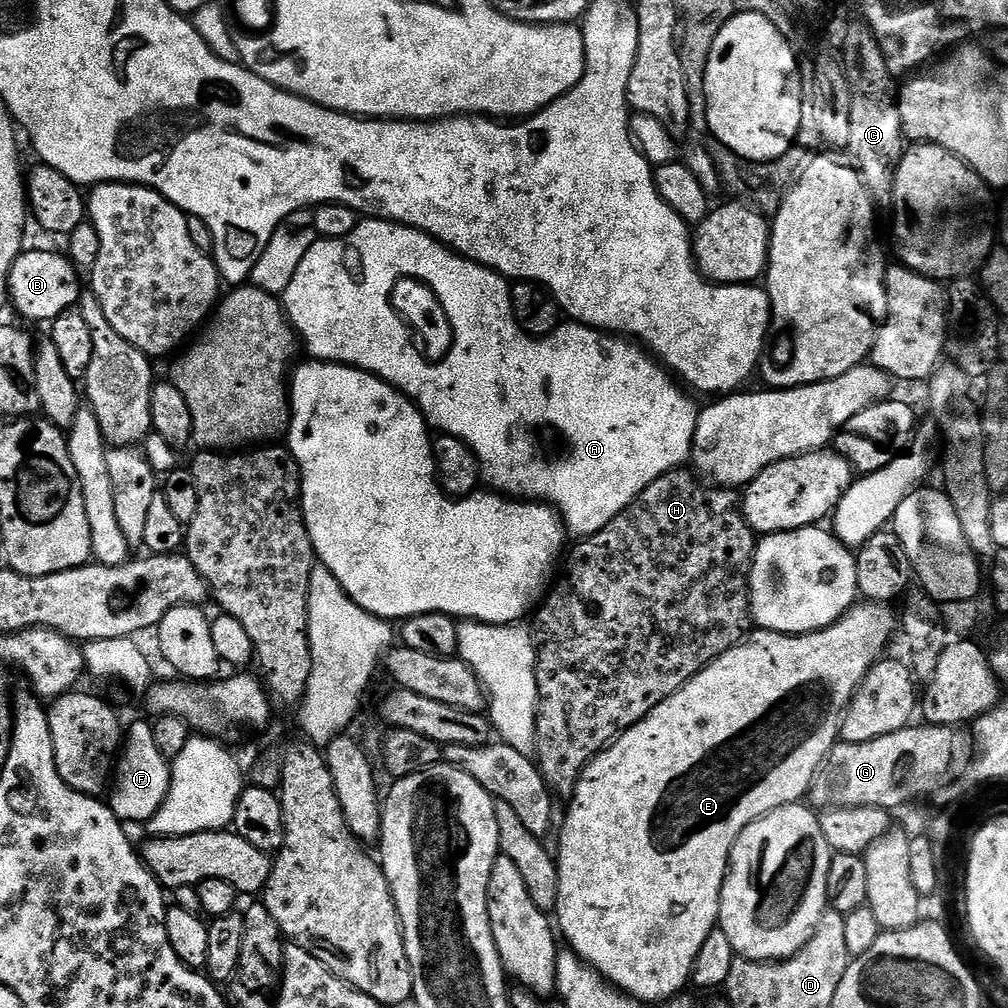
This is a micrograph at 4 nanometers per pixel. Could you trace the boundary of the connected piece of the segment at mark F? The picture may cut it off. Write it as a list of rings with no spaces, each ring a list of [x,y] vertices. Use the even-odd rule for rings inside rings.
[[[146,719],[145,721],[136,720],[130,726],[128,724],[118,759],[114,764],[110,791],[106,796],[106,803],[112,813],[121,822],[127,822],[129,825],[130,823],[143,825],[152,820],[154,814],[158,814],[162,802],[166,802],[166,794],[170,790],[171,781],[170,762],[160,753],[158,745],[154,743],[154,730],[151,723]]]

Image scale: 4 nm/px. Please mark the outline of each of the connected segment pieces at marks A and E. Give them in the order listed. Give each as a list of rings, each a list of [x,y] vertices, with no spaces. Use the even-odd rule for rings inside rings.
[[[364,218],[361,219],[359,223],[357,223],[356,229],[354,229],[354,231],[352,231],[350,234],[346,234],[346,238],[334,238],[333,240],[317,239],[316,244],[310,246],[310,250],[306,252],[305,258],[303,258],[302,262],[299,263],[297,270],[294,272],[294,276],[290,278],[290,284],[286,287],[286,290],[282,295],[282,303],[284,306],[284,314],[288,318],[288,323],[292,325],[297,337],[299,337],[299,339],[302,341],[303,347],[304,344],[306,347],[308,347],[309,353],[307,355],[311,357],[311,359],[327,362],[330,364],[346,364],[349,368],[360,368],[364,372],[369,372],[372,376],[377,376],[377,378],[380,380],[385,380],[385,382],[387,382],[390,387],[396,388],[398,391],[400,391],[400,393],[403,394],[403,396],[408,397],[408,399],[411,400],[417,408],[419,408],[420,413],[424,415],[425,420],[428,421],[429,425],[431,425],[431,427],[435,429],[437,433],[443,434],[445,436],[453,436],[454,438],[458,438],[466,446],[470,446],[470,450],[476,456],[476,461],[480,464],[481,477],[483,477],[483,479],[486,481],[486,484],[488,480],[487,487],[489,489],[495,490],[497,493],[503,494],[509,498],[527,498],[529,501],[543,502],[555,508],[556,511],[560,513],[560,519],[564,521],[565,529],[567,529],[571,535],[573,532],[573,534],[576,535],[576,538],[593,536],[595,532],[605,528],[605,526],[607,526],[607,524],[610,523],[610,521],[612,521],[613,518],[619,514],[619,512],[626,510],[626,506],[630,502],[634,502],[634,498],[638,498],[638,494],[642,494],[642,490],[646,490],[646,486],[650,486],[650,482],[654,482],[662,474],[679,469],[681,465],[683,465],[680,463],[682,463],[683,460],[685,463],[685,461],[687,461],[691,455],[693,432],[696,429],[696,417],[698,415],[698,404],[695,404],[695,402],[692,400],[688,400],[689,393],[687,391],[684,391],[685,393],[680,392],[681,385],[677,383],[677,381],[673,379],[673,377],[669,375],[669,373],[665,371],[665,369],[661,367],[661,365],[657,363],[657,361],[653,359],[653,357],[649,355],[649,353],[645,351],[643,347],[641,347],[641,345],[627,338],[605,334],[597,330],[597,328],[588,328],[585,326],[585,324],[578,324],[575,322],[561,323],[555,328],[553,332],[550,333],[549,336],[542,336],[537,338],[535,336],[528,335],[527,332],[524,332],[522,329],[520,329],[520,324],[516,320],[515,314],[512,312],[512,290],[509,281],[505,279],[505,277],[501,276],[500,273],[495,272],[492,268],[487,268],[486,266],[477,264],[475,260],[469,260],[467,256],[460,256],[456,252],[453,252],[451,248],[447,248],[445,244],[440,243],[439,240],[435,240],[435,238],[430,234],[426,234],[417,228],[411,228],[405,224],[394,224],[390,220]],[[404,277],[420,280],[421,283],[428,286],[430,291],[432,291],[432,295],[434,297],[435,303],[438,305],[439,311],[440,308],[442,311],[444,311],[444,316],[446,319],[448,319],[449,326],[452,327],[452,333],[450,333],[452,345],[450,346],[449,353],[445,356],[440,356],[439,359],[437,359],[437,364],[427,364],[427,362],[424,361],[422,357],[420,357],[422,352],[421,349],[414,343],[414,336],[411,336],[411,334],[408,333],[408,328],[403,324],[405,321],[402,319],[401,314],[396,312],[392,307],[392,291],[394,290],[395,284]],[[542,422],[556,424],[557,437],[562,438],[563,443],[566,445],[566,455],[564,461],[562,461],[560,464],[551,464],[549,466],[549,464],[547,464],[544,460],[540,460],[540,456],[536,456],[536,448],[534,445],[532,445],[532,434],[527,432],[525,427],[531,426],[532,424],[541,424]]]
[[[860,602],[849,608],[837,624],[831,624],[817,632],[788,636],[785,632],[756,630],[745,635],[739,644],[714,658],[701,672],[694,674],[690,682],[686,682],[678,691],[670,694],[670,698],[654,706],[654,710],[650,710],[646,718],[627,728],[584,767],[584,773],[570,797],[572,805],[560,828],[560,849],[555,849],[554,852],[558,870],[558,902],[554,920],[558,925],[559,935],[568,939],[567,947],[588,967],[599,972],[613,988],[645,1005],[659,1005],[671,996],[681,995],[689,987],[694,958],[698,956],[702,942],[706,942],[706,938],[710,938],[710,934],[718,926],[720,891],[724,885],[724,875],[728,872],[728,855],[732,852],[736,839],[746,826],[750,826],[758,818],[807,797],[808,787],[822,758],[826,758],[826,754],[840,740],[840,725],[844,723],[844,713],[848,711],[852,695],[859,690],[868,671],[885,655],[897,631],[898,616],[896,612],[892,613],[892,608],[891,603]]]

